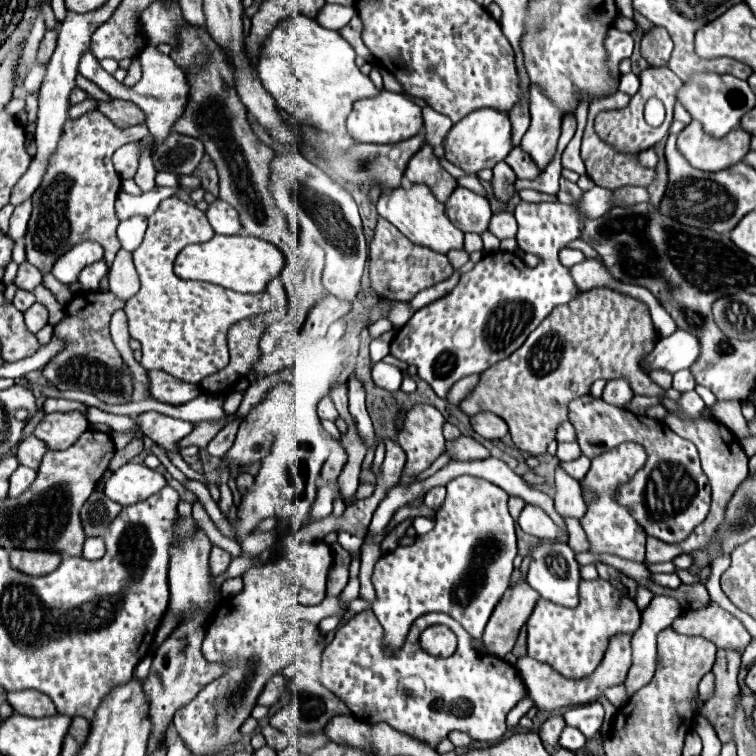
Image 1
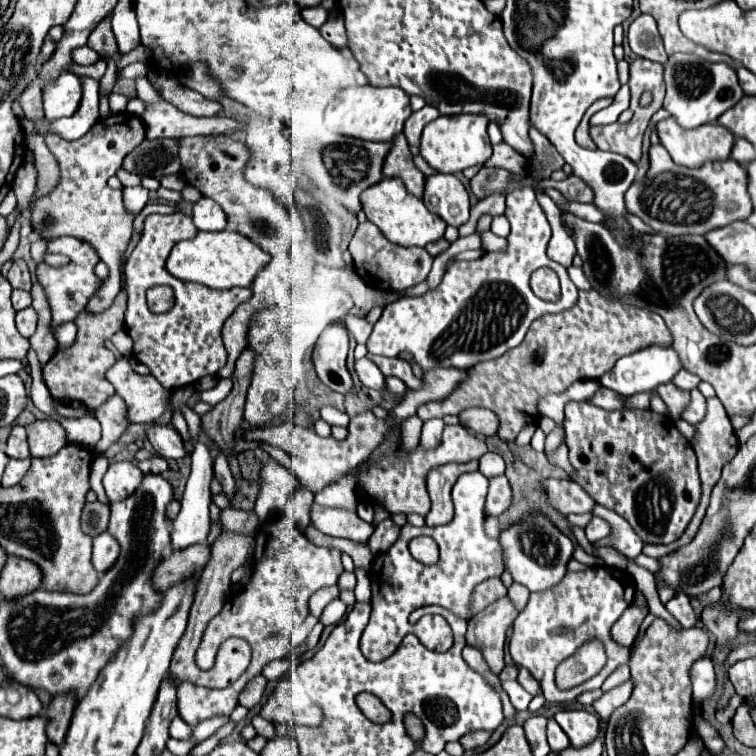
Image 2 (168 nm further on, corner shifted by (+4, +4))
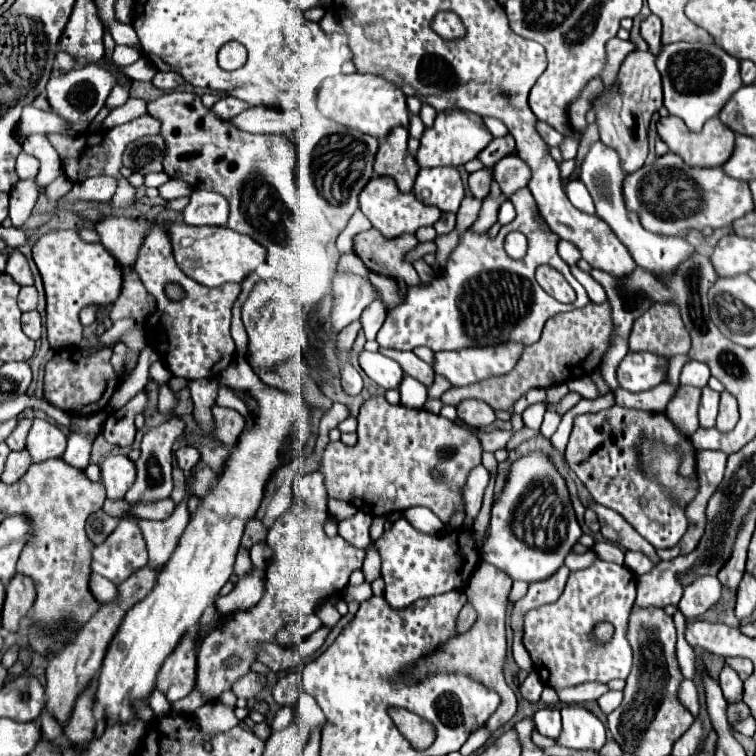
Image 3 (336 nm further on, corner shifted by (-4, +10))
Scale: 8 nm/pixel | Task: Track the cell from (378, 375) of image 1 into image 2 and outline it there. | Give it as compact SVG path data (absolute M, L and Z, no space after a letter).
M370 358L356 360L354 368L356 368L356 374L358 374L360 382L362 382L366 388L372 388L372 390L384 390L384 388L386 388L386 378L384 378L384 374L380 372L380 368L378 368Z

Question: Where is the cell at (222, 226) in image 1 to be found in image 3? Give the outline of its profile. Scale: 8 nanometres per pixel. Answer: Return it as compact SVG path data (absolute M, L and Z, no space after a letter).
M194 190L190 194L190 204L184 208L184 224L190 226L226 226L228 220L228 200L210 190Z

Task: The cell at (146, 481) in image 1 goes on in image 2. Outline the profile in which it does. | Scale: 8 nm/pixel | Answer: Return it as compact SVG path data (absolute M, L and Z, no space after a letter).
M112 462L104 474L104 488L110 502L120 502L128 498L134 488L140 486L142 472L132 462Z

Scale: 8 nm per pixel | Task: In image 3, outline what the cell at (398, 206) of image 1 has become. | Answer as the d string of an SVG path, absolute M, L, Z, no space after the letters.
M374 176L366 184L366 188L360 194L360 210L366 214L366 218L372 222L372 226L376 230L380 230L386 238L396 238L400 234L416 234L418 228L434 226L442 216L442 212L436 206L422 204L412 192L410 194L400 192L396 182L392 182L392 178L384 178L384 176Z

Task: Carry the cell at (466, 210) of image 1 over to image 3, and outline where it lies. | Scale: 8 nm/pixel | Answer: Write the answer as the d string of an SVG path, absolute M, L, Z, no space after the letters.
M420 168L414 194L420 202L438 206L442 212L458 212L464 186L456 168Z

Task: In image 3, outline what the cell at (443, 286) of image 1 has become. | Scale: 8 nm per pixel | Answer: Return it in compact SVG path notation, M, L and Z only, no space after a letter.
M500 196L498 200L494 200L494 198L486 198L484 200L484 204L482 204L482 210L480 210L480 216L478 216L478 220L470 226L470 230L472 232L476 232L476 234L480 234L480 232L486 232L494 222L496 222L496 214L498 214L498 208L500 208L500 204L504 202L506 198L504 196Z

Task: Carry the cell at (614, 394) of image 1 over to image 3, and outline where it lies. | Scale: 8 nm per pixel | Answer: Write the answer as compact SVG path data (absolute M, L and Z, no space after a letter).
M628 352L620 362L616 374L624 390L644 392L664 382L668 374L668 366L670 366L668 356L660 356L652 352Z

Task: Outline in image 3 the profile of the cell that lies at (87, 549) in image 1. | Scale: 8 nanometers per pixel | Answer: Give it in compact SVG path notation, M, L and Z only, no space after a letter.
M124 518L118 528L92 552L92 570L116 586L146 564L148 552L142 532L134 522Z

